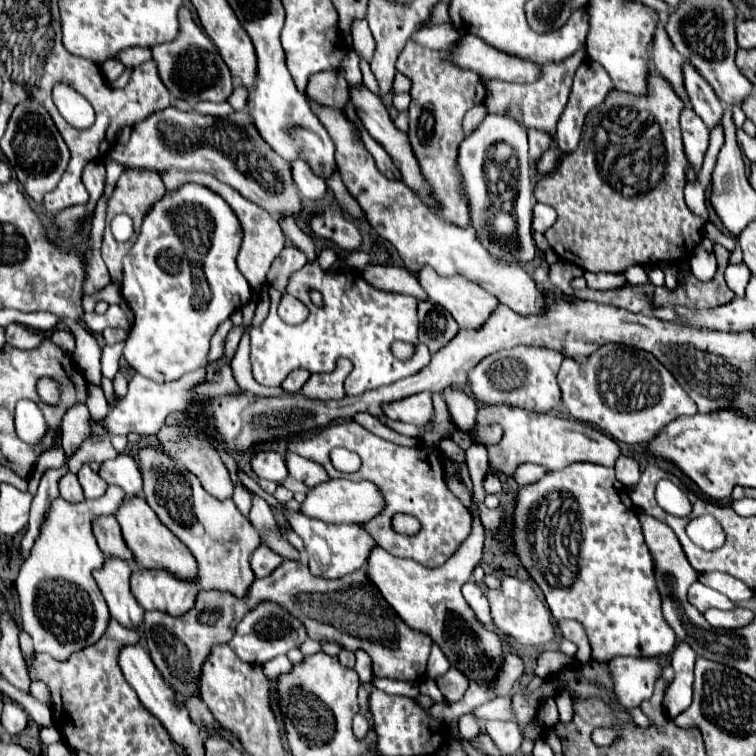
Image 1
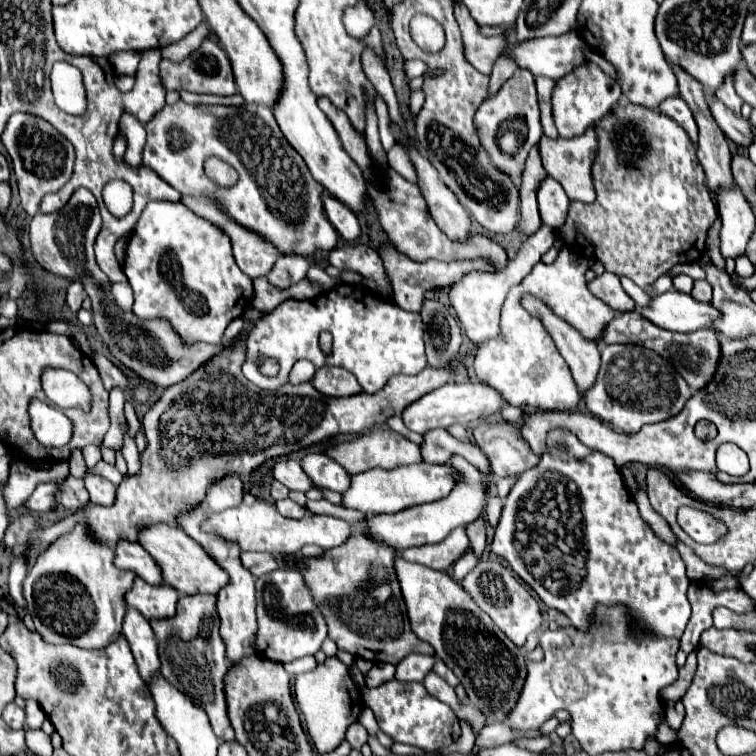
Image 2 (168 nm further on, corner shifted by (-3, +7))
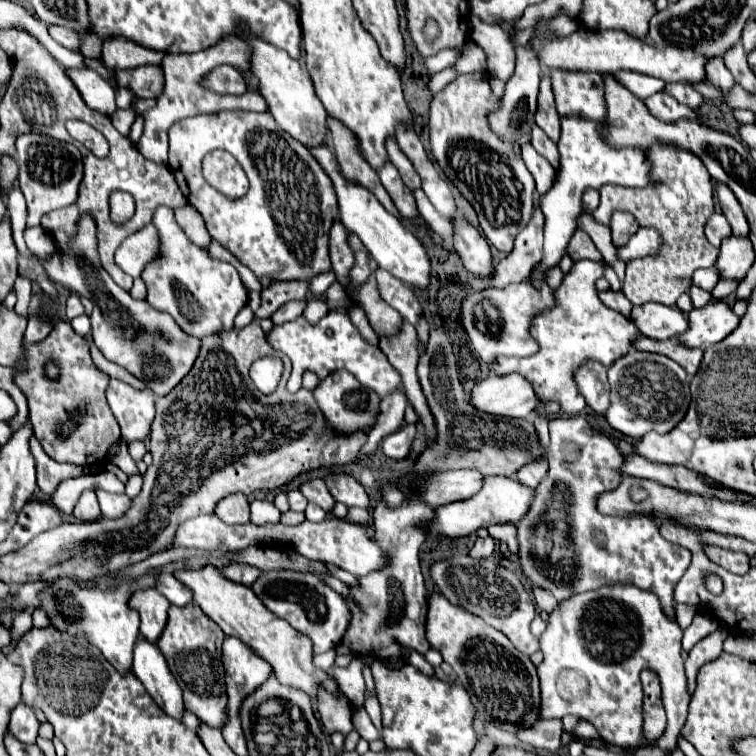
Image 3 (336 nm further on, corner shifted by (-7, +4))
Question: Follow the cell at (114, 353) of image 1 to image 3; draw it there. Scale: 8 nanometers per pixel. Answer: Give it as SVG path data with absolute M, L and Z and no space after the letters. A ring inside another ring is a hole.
M121 441L121 443L117 443L115 447L111 447L111 463L115 463L121 471L125 471L127 475L137 475L139 473L139 469L137 469L137 465L135 465L135 461L131 459L131 455L127 453L127 445Z

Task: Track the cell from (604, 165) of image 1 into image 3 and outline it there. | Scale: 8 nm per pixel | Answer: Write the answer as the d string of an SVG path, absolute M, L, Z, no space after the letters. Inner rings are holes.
M651 147L647 155L653 165L651 185L643 189L629 189L619 185L601 187L601 205L593 217L609 225L611 211L629 211L635 215L641 227L655 227L663 237L659 257L635 259L626 264L622 292L635 307L655 301L661 305L675 305L677 297L691 287L691 275L699 267L713 267L719 249L713 247L703 227L715 211L713 181L701 159L695 159L689 151L675 151L675 147Z

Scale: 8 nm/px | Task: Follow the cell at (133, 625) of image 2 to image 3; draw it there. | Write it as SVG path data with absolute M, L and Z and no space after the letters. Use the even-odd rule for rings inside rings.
M139 639L139 643L135 645L133 673L145 685L145 689L153 697L153 701L167 715L171 715L177 721L183 719L183 713L185 713L183 691L175 683L175 677L171 675L167 661L163 659L157 645L147 643L145 639Z

